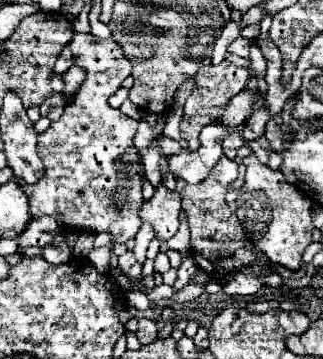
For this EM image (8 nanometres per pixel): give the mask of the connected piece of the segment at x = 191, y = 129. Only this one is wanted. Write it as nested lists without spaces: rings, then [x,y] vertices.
[[[222,61],[218,65],[204,65],[204,67],[198,69],[198,73],[194,75],[196,85],[192,89],[192,95],[186,99],[184,117],[182,117],[182,123],[180,123],[182,139],[186,141],[186,147],[190,151],[196,151],[200,147],[199,135],[202,127],[214,123],[222,115],[222,109],[228,105],[230,97],[238,95],[246,87],[248,79],[250,79],[250,69],[236,67],[230,61]]]

